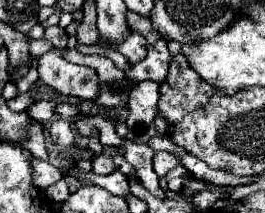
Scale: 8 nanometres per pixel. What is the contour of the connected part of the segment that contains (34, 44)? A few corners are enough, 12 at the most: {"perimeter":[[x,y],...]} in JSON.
{"perimeter":[[28,37],[30,53],[41,57],[54,48],[44,38],[35,40]]}

